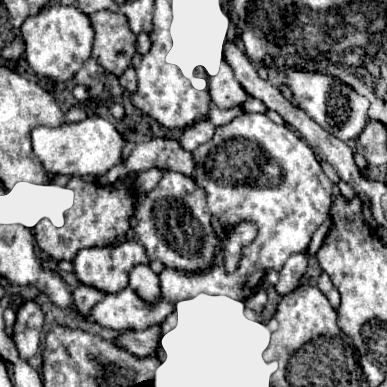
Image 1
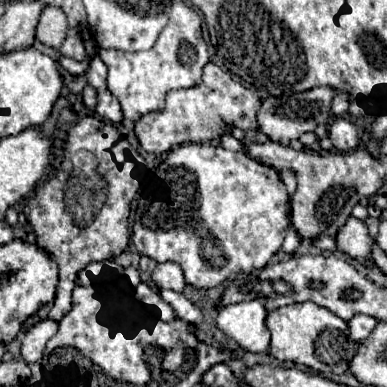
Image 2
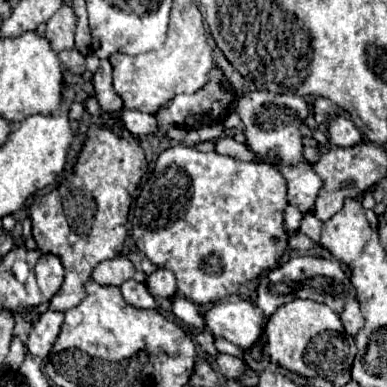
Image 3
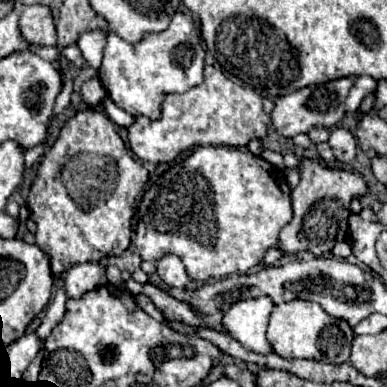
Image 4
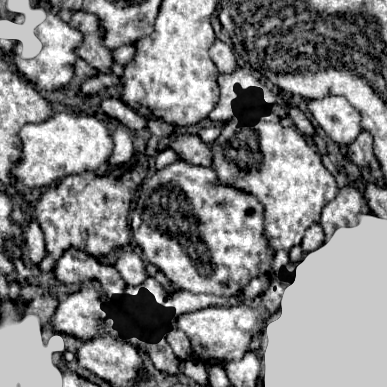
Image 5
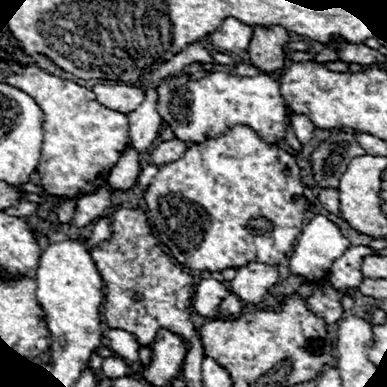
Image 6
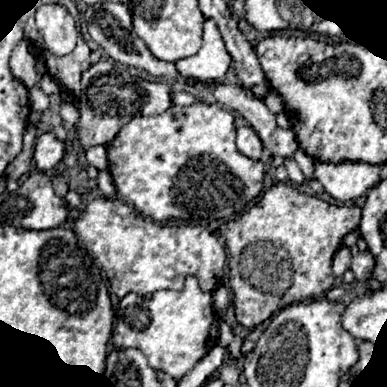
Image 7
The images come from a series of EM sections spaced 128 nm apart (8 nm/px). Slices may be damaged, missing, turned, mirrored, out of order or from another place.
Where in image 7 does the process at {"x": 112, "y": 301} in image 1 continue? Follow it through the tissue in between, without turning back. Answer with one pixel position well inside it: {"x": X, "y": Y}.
{"x": 248, "y": 142}

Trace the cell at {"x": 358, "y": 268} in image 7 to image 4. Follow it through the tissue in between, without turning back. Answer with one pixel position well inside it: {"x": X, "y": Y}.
{"x": 5, "y": 226}

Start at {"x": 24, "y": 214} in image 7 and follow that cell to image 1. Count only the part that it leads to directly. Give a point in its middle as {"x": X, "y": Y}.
{"x": 287, "y": 202}

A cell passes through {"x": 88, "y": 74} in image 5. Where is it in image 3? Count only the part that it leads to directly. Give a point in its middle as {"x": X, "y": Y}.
{"x": 76, "y": 63}

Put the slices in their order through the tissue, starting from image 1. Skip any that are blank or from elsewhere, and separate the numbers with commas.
1, 5, 6, 3, 2, 4, 7

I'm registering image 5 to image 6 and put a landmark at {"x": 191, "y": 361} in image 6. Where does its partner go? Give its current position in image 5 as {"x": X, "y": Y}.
{"x": 60, "y": 294}

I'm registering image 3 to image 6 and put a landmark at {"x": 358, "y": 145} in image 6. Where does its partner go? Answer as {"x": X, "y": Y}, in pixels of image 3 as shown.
{"x": 333, "y": 294}

